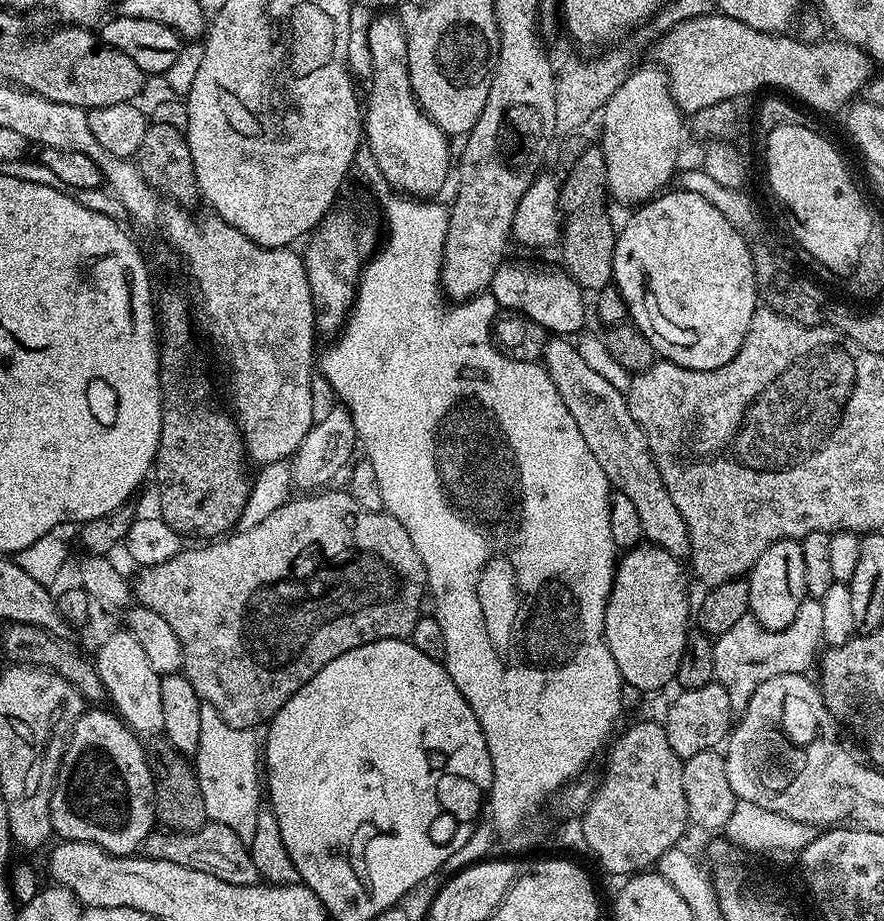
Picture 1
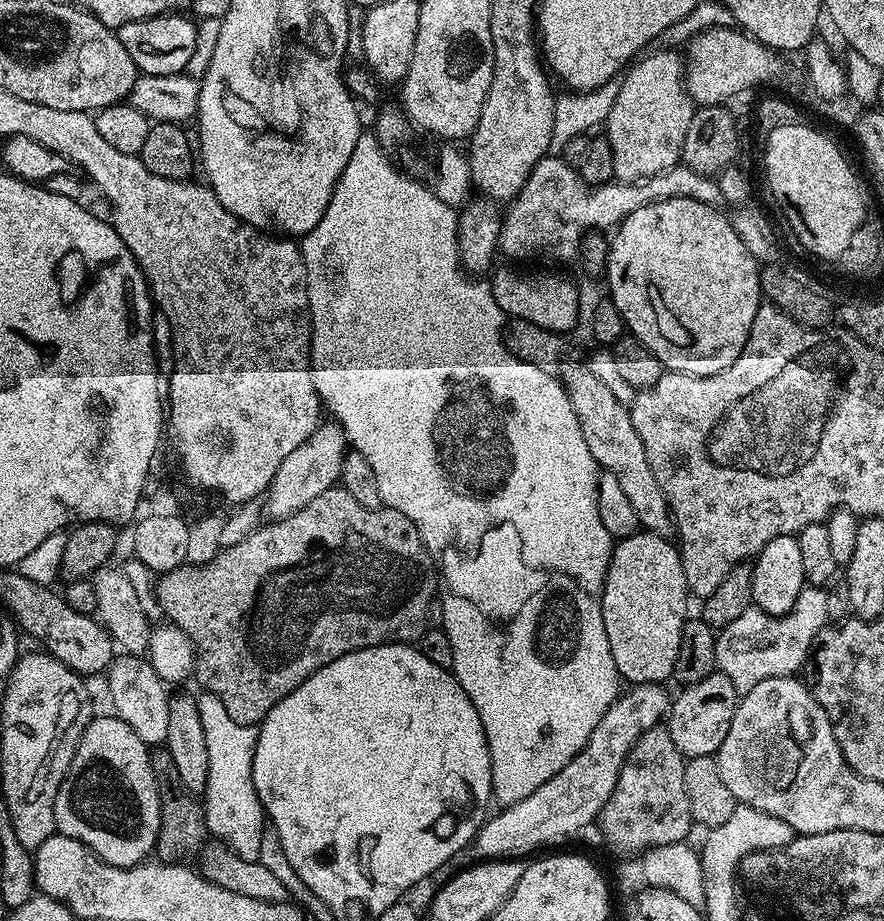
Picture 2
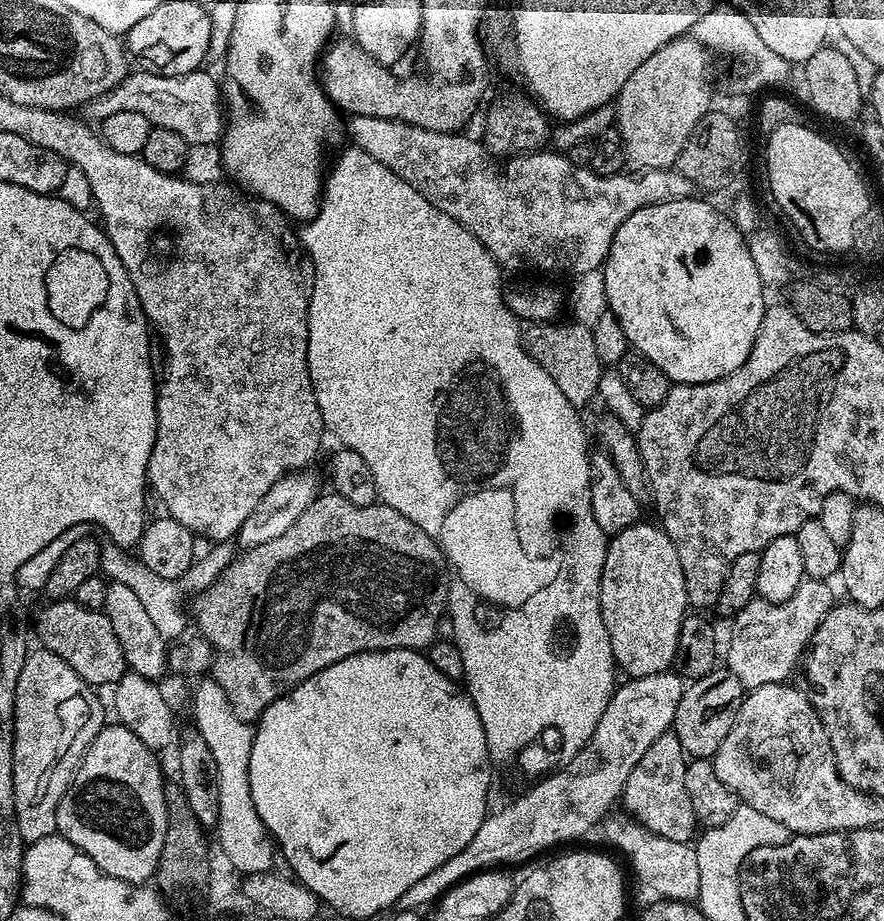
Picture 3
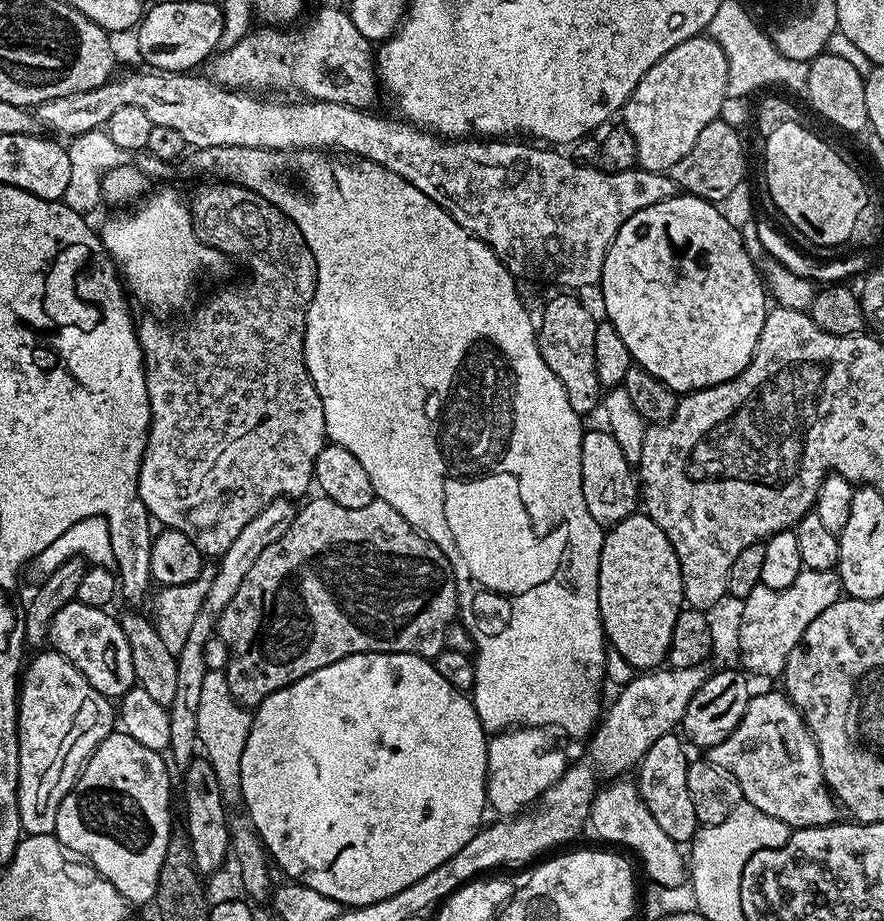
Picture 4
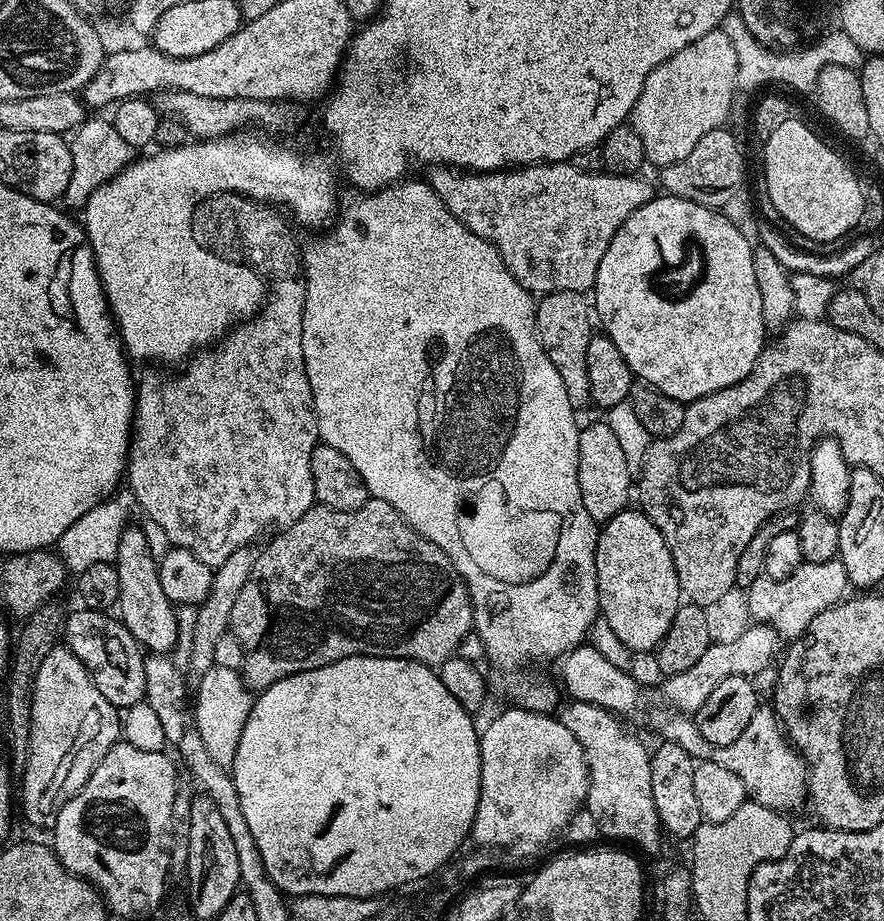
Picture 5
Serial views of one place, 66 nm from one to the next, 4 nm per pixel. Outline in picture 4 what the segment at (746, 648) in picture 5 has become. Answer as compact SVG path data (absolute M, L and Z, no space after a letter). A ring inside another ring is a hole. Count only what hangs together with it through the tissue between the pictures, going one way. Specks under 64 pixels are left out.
M704 664L673 668L661 666L643 674L633 675L623 685L624 688L616 696L612 705L607 705L602 719L595 725L591 735L588 752L592 760L608 775L608 778L620 778L628 771L635 769L642 757L648 753L650 746L658 742L658 738L669 735L672 728L681 723L686 714L686 706L690 706L690 698L709 678L710 672Z

